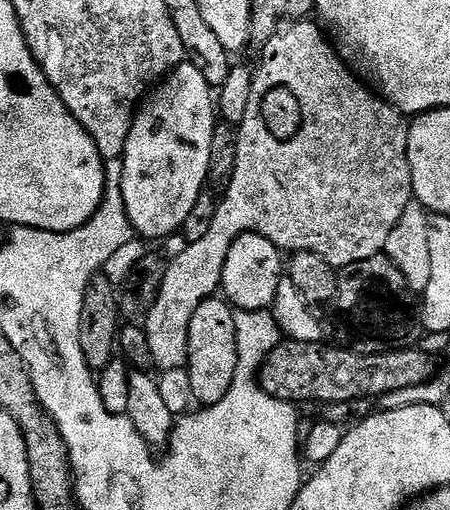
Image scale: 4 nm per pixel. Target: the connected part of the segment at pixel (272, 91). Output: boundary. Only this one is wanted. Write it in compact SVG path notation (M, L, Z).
M291 21L282 28L280 35L275 35L267 43L263 51L263 68L254 72L253 93L249 93L249 109L245 117L237 125L237 169L233 173L231 183L225 188L224 199L218 200L217 217L213 217L213 229L201 237L201 241L193 241L184 246L184 251L174 260L168 262L165 281L161 281L161 289L157 293L157 301L147 311L145 326L149 337L149 351L153 353L155 367L159 371L181 369L187 366L189 357L189 321L193 321L193 313L197 313L197 305L212 298L222 288L225 261L229 257L229 249L233 241L242 235L264 235L271 239L273 245L283 253L308 251L317 253L326 259L327 264L336 269L353 265L357 261L365 261L369 257L383 251L385 241L389 241L389 233L393 233L397 221L401 221L401 213L413 203L413 173L409 165L409 126L408 116L398 111L386 99L380 97L368 84L362 82L358 75L343 62L332 40L325 34L324 28L318 22Z

